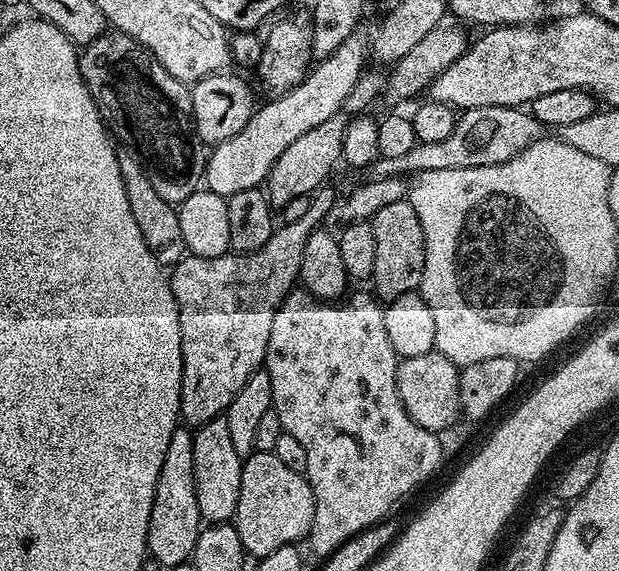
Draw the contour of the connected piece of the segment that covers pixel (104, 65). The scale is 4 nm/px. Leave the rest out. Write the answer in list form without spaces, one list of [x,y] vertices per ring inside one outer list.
[[[110,29],[91,40],[80,51],[77,59],[83,80],[91,92],[97,111],[101,113],[101,120],[105,123],[110,135],[124,149],[133,151],[133,155],[141,162],[147,180],[151,180],[155,192],[163,196],[163,200],[180,204],[191,196],[195,189],[193,170],[189,167],[189,158],[181,151],[189,141],[194,141],[193,129],[193,95],[186,83],[180,82],[159,60],[155,60],[153,53],[143,44],[131,40],[131,36],[119,30]]]

